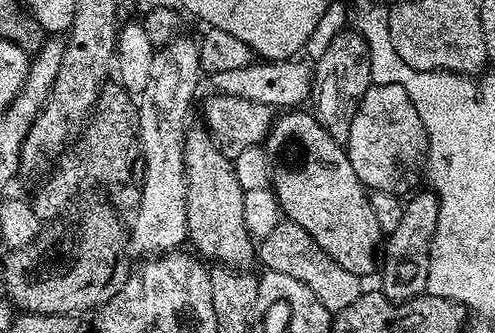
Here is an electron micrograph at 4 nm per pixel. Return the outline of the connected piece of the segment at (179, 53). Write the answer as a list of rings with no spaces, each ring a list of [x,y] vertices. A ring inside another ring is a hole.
[[[186,33],[171,39],[164,47],[158,48],[153,57],[153,66],[149,72],[149,85],[138,92],[139,136],[143,146],[143,188],[141,201],[134,208],[135,220],[129,223],[129,251],[138,257],[154,257],[160,253],[182,248],[187,238],[187,166],[183,156],[183,144],[189,130],[187,114],[191,111],[191,102],[195,99],[195,90],[199,87],[199,75],[203,66],[199,60],[199,44]]]

